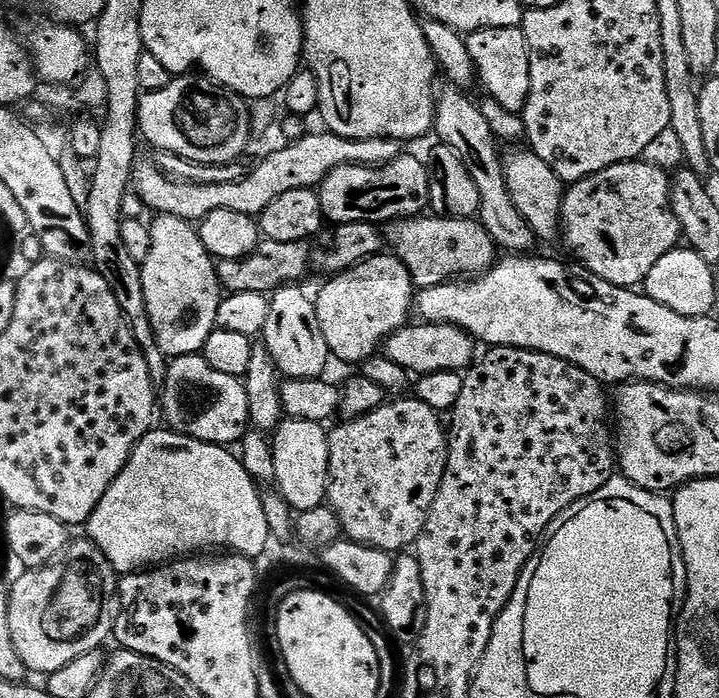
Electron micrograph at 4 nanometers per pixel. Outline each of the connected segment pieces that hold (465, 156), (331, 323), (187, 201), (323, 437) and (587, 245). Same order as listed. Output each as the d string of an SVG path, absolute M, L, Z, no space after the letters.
M448 86L441 96L439 93L436 100L435 135L440 135L439 139L449 144L462 158L462 162L466 162L466 170L470 170L470 178L474 178L474 186L478 186L479 222L488 231L494 243L508 254L531 253L532 244L537 243L537 238L530 230L526 218L518 214L508 193L501 145L490 130L490 122L486 122L485 116L482 115L479 103L475 99L472 101L468 95L465 89L455 86Z
M395 254L371 256L323 283L320 293L314 296L318 326L322 326L329 353L344 364L360 366L371 360L388 337L409 323L408 315L413 315L412 275Z
M320 130L317 136L304 136L301 140L293 139L287 146L282 150L278 150L274 154L263 157L259 161L260 164L256 169L249 171L244 175L240 182L222 182L222 186L202 186L201 184L191 184L190 182L182 182L181 180L172 180L163 170L157 168L155 163L148 162L148 164L141 163L137 167L134 173L134 192L140 195L140 200L148 208L153 208L153 213L156 214L167 214L169 216L177 216L183 220L191 220L193 222L199 222L206 218L206 214L214 214L214 210L238 210L238 214L246 214L247 216L259 217L262 210L266 210L266 206L270 206L270 202L274 202L274 198L279 198L281 194L286 194L290 190L302 190L303 188L316 188L326 178L326 174L330 174L330 170L334 170L338 166L346 166L347 164L370 164L373 166L379 166L381 164L388 164L390 161L395 160L397 156L401 155L402 144L399 140L391 140L390 138L366 138L365 140L347 140L341 136L335 136L333 132L327 130Z
M285 418L271 437L274 454L274 481L279 495L283 496L297 513L314 510L325 503L328 495L328 432L324 424L315 424L309 420Z
M647 159L628 160L625 164L615 164L606 170L602 170L598 174L590 174L586 178L582 178L577 184L571 185L565 191L564 201L562 202L562 214L560 215L560 223L562 225L563 243L568 243L568 248L589 268L592 276L602 278L606 282L610 282L619 288L635 289L637 286L643 285L646 274L650 274L654 262L658 262L658 258L662 258L662 254L666 254L670 249L677 247L682 240L682 229L680 227L680 217L674 214L672 209L672 185L670 183L669 173L664 173L656 164L647 164Z

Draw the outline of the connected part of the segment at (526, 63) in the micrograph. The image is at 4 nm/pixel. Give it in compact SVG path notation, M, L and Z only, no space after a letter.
M483 28L471 33L467 41L479 83L484 83L483 91L506 106L506 110L523 113L530 94L530 54L523 31L520 28Z

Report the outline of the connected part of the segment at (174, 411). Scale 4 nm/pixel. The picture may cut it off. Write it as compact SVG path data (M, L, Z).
M200 354L177 356L169 363L162 385L163 412L163 423L171 431L204 443L236 446L250 431L243 379L214 370Z

